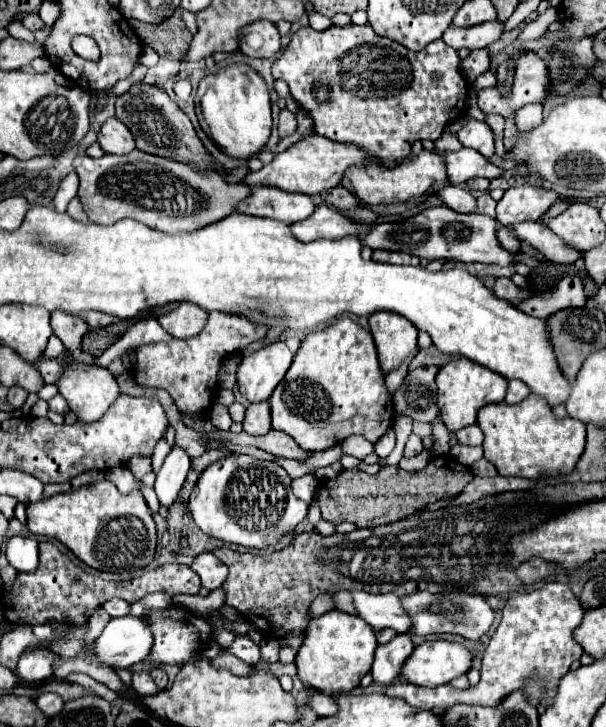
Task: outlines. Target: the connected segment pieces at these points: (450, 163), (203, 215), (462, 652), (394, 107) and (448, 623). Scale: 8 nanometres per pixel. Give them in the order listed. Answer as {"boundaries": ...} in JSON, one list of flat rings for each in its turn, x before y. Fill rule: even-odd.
{"boundaries":[[[459,149,459,151,447,151,441,153,447,163,447,175,453,185,469,181,471,177,487,177,497,179,505,171,501,167,495,167,489,159,485,159,479,151,473,149]],[[139,149,127,153,127,155,103,155,101,159,93,159,87,155,77,155,73,161,73,171,79,177,79,199,87,213,87,217,93,223,99,225,113,225,125,217,135,219,151,229,163,231,163,233,183,233,183,231,195,231,199,227,205,227,209,223,215,223,235,211,235,205,249,195,249,187,245,183,227,185,221,175,217,173,201,173,189,167,187,163,163,159,157,155,143,153]],[[427,641,413,649,401,675,421,687,437,687,471,669,471,653,461,643]],[[331,25,325,31,301,27,275,59,271,75,289,85,293,99,311,115,317,135,341,143,355,143,381,159,405,159,415,141,439,139,449,121,465,115,467,83,459,73,459,55,441,39,415,53,387,37,379,37,371,25]],[[451,591,451,593,437,593,437,595,413,593,409,597,403,597,401,601,403,601,403,607,407,609,409,617,413,619,411,633,415,633,415,635,453,633,453,635,461,635,469,641,477,641,489,631,489,627,495,619,495,613,493,613,491,605,487,603,487,597,465,593,465,591]]]}

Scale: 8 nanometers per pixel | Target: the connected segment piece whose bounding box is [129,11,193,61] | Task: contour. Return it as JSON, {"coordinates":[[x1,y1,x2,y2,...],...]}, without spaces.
{"coordinates":[[175,11,169,19,165,19,163,23,157,23,157,25,133,21,133,19,129,21,129,25,143,39,143,43,157,49,157,53,161,57,169,57,169,59,181,61,193,39,191,31,183,23,179,11]]}

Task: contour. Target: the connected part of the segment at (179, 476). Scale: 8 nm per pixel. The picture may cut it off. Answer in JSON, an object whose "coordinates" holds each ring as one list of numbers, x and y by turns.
{"coordinates":[[173,447,169,451,169,455,165,457,165,461,157,473,157,481,155,481,155,491,157,491,161,505,165,505,165,507,173,505,175,497,179,495,179,491,185,483,189,467,191,467,191,459,185,453,185,449]]}

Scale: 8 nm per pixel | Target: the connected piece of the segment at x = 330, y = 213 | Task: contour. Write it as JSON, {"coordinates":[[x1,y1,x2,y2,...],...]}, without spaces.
{"coordinates":[[315,205,313,215,301,223,291,225,291,233,297,241,315,241,315,239,343,239,347,235,359,235,365,225,351,221,327,205]]}

